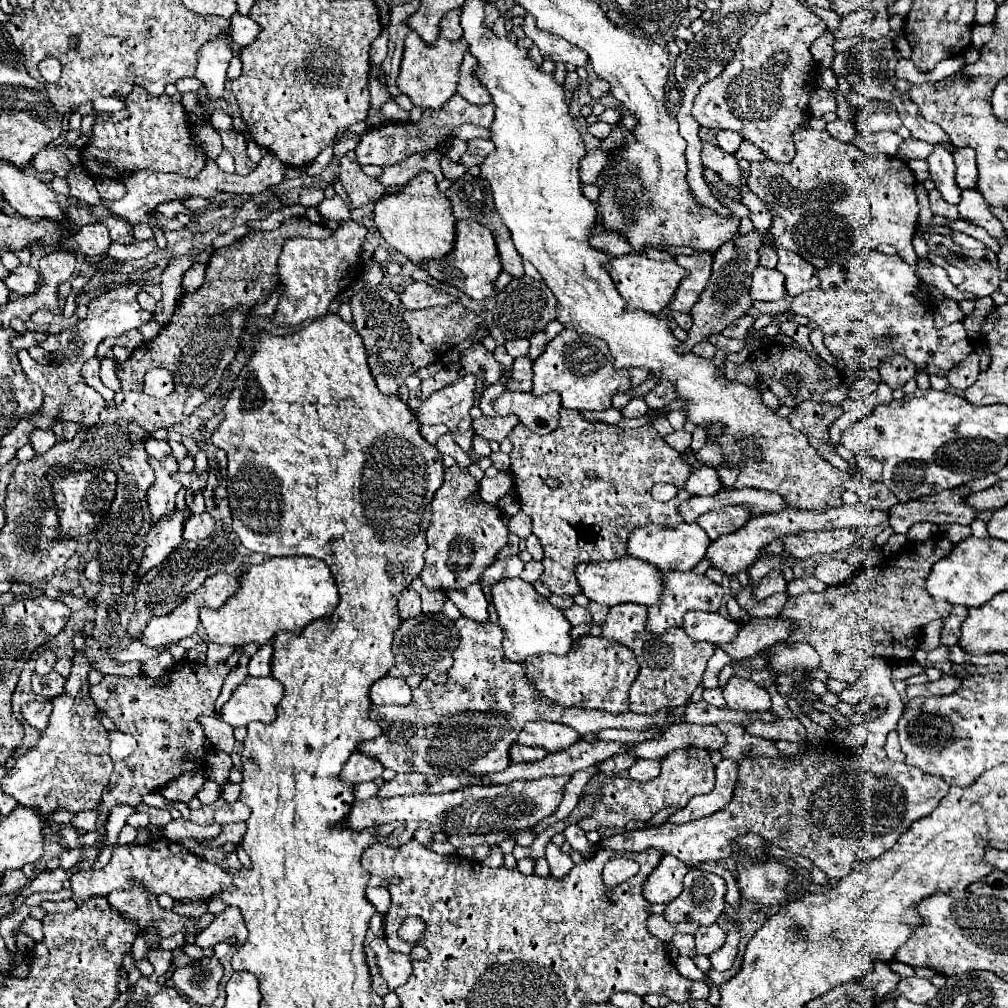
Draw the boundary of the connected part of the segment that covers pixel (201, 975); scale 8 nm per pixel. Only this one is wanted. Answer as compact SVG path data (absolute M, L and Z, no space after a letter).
M215 955L195 959L189 965L177 967L173 973L175 989L185 999L189 999L199 1007L211 1005L219 997L221 979L223 979L223 965Z

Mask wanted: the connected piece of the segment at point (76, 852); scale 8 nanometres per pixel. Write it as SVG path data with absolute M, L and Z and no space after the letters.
M79 845L79 847L75 847L75 849L63 851L63 853L59 855L59 859L61 859L61 869L71 869L73 865L77 865L77 863L83 859L83 849L85 849L85 845Z

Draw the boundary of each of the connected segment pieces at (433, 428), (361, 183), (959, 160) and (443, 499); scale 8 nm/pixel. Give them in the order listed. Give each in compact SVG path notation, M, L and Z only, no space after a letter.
M421 425L421 435L423 435L423 439L427 441L427 443L437 443L437 439L443 435L443 433L447 433L447 427L445 425Z
M349 151L341 159L341 183L353 207L363 207L379 201L379 195L385 193L385 187L377 183L377 179L361 173L359 163L355 161L355 153Z
M957 147L953 149L955 157L955 181L963 189L971 189L977 183L977 165L975 165L975 151L971 147Z
M461 465L445 467L443 485L435 493L431 501L431 525L427 529L427 551L425 551L425 567L421 571L421 581L431 591L463 591L469 585L477 583L481 573L495 561L499 549L507 543L507 527L501 523L501 511L491 503L471 503L471 495L479 491L479 483L469 475L469 471Z

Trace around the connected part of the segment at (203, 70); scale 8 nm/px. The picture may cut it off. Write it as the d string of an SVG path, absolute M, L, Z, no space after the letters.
M221 35L205 43L197 51L197 73L195 77L203 81L203 85L209 89L209 97L219 99L223 97L223 85L227 79L227 67L233 57L231 51L231 39L229 35Z

